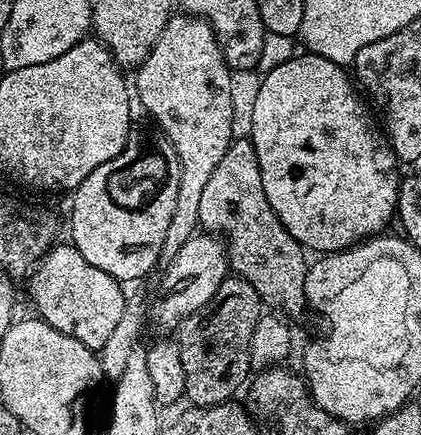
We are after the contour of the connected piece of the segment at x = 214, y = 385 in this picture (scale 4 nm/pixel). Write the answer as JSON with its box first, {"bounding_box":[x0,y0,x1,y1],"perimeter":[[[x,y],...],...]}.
{"bounding_box":[178,276,262,407],"perimeter":[[[230,276],[197,314],[180,323],[178,341],[182,368],[186,372],[184,393],[193,407],[222,405],[237,397],[240,385],[244,386],[249,377],[250,336],[254,336],[254,324],[258,324],[261,313],[262,301],[258,292],[246,279]]]}

